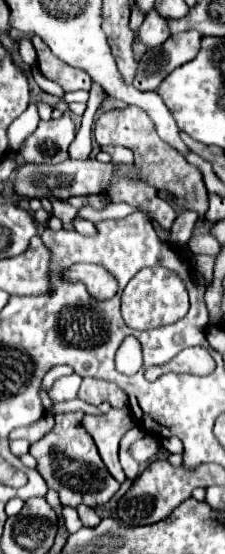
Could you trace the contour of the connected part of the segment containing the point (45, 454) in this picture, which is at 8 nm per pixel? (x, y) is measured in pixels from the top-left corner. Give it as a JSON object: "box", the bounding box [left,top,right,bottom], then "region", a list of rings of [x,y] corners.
{"box":[29,412,119,508],"region":[[[67,412],[55,416],[55,428],[47,432],[39,442],[31,444],[29,454],[37,460],[37,470],[47,482],[51,490],[59,494],[63,506],[77,508],[79,504],[87,504],[91,508],[107,504],[115,492],[119,490],[119,482],[107,472],[95,442],[83,428],[83,412]]]}

